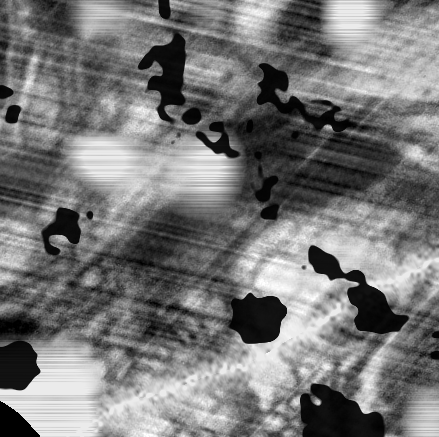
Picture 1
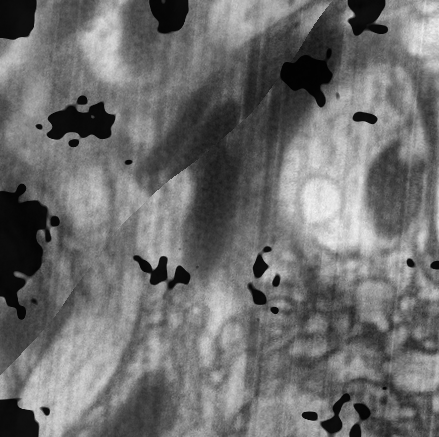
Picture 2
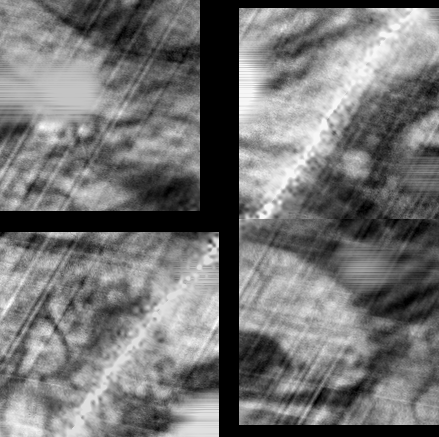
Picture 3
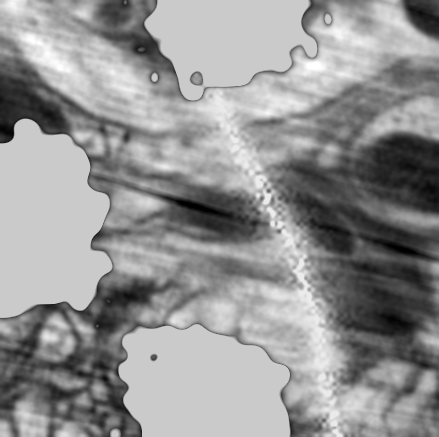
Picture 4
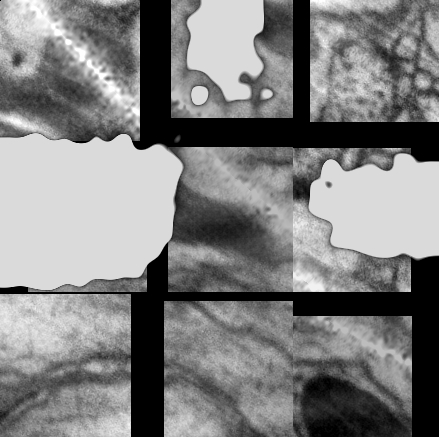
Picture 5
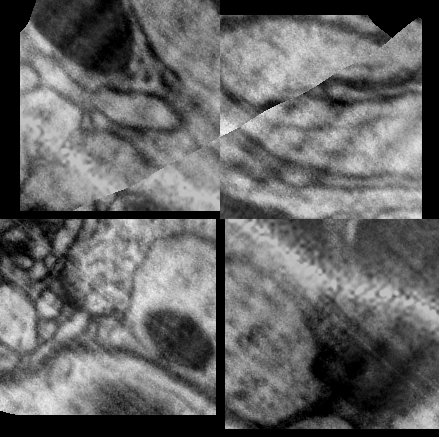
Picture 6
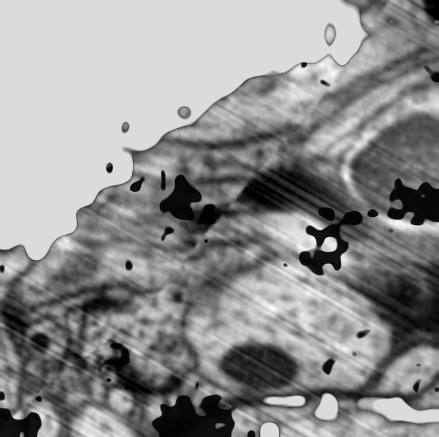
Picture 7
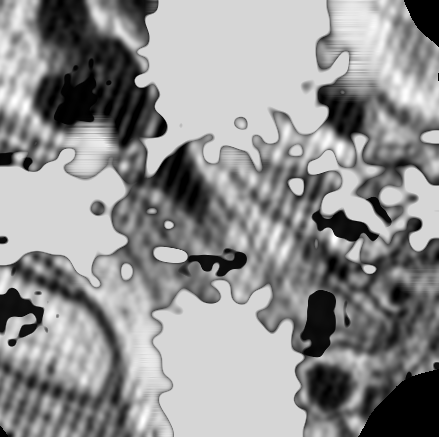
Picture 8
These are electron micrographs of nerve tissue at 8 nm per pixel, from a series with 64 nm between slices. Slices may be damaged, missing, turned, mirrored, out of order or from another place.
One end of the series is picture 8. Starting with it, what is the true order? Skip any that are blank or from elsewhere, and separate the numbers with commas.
8, 7, 6, 5, 4, 3, 2, 1

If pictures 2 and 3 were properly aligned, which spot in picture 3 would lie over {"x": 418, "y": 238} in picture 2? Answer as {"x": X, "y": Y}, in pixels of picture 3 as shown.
{"x": 171, "y": 403}

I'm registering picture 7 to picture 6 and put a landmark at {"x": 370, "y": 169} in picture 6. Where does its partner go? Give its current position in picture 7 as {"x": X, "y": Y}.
{"x": 350, "y": 83}

